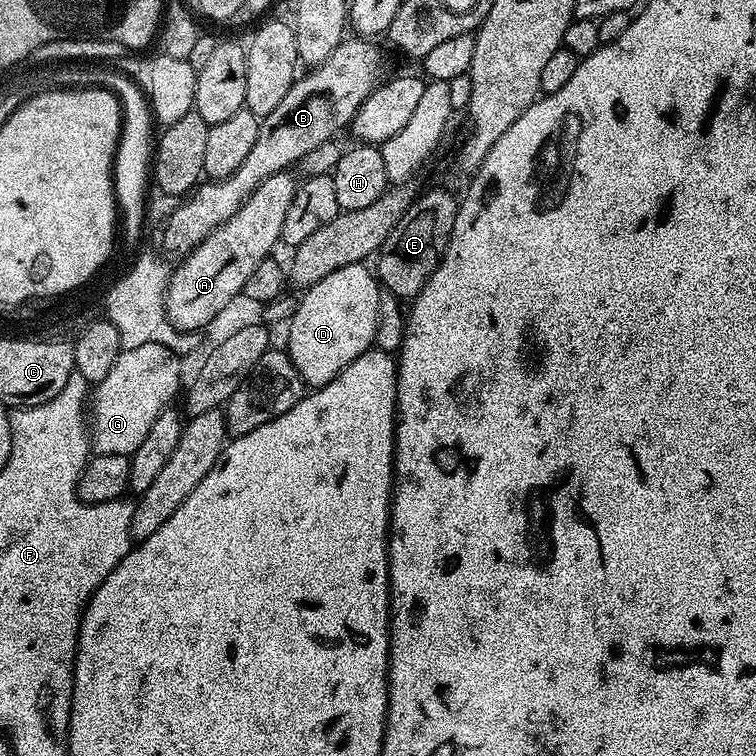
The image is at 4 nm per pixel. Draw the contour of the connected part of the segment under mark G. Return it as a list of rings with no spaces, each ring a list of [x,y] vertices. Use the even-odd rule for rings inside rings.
[[[160,343],[143,345],[136,350],[122,350],[119,358],[110,368],[109,374],[100,384],[95,385],[90,402],[90,442],[98,454],[131,454],[142,444],[147,431],[154,424],[158,414],[169,407],[179,386],[182,386],[181,357]]]

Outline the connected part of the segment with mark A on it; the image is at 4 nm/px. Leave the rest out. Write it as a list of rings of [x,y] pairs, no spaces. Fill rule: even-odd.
[[[285,170],[275,172],[273,176],[266,178],[248,195],[244,205],[230,219],[218,225],[193,252],[189,252],[177,263],[180,265],[169,275],[168,292],[164,295],[168,320],[177,333],[199,333],[204,330],[211,319],[221,313],[235,295],[243,293],[246,282],[250,282],[254,270],[258,270],[260,263],[273,255],[272,247],[281,243],[282,222],[286,222],[286,213],[290,210],[290,204],[294,202],[294,194],[298,187],[297,177],[292,177],[292,174],[291,171]]]

